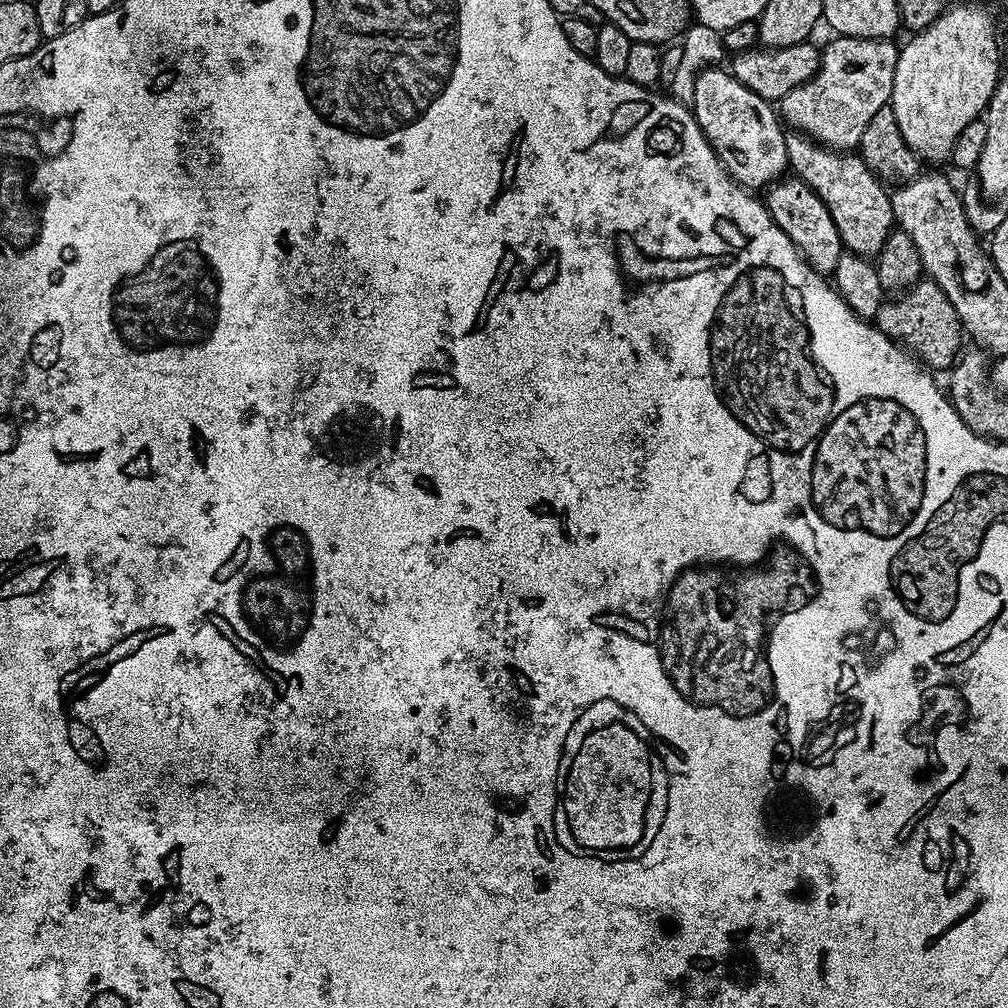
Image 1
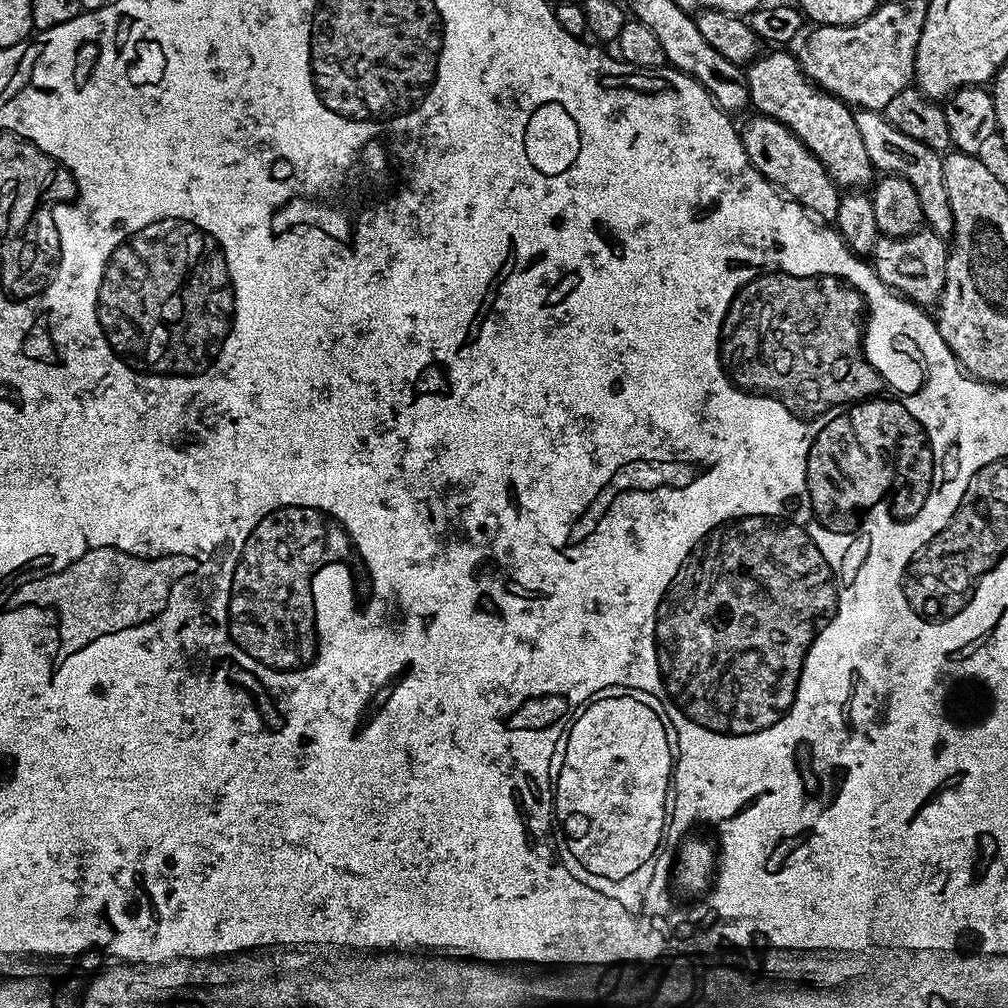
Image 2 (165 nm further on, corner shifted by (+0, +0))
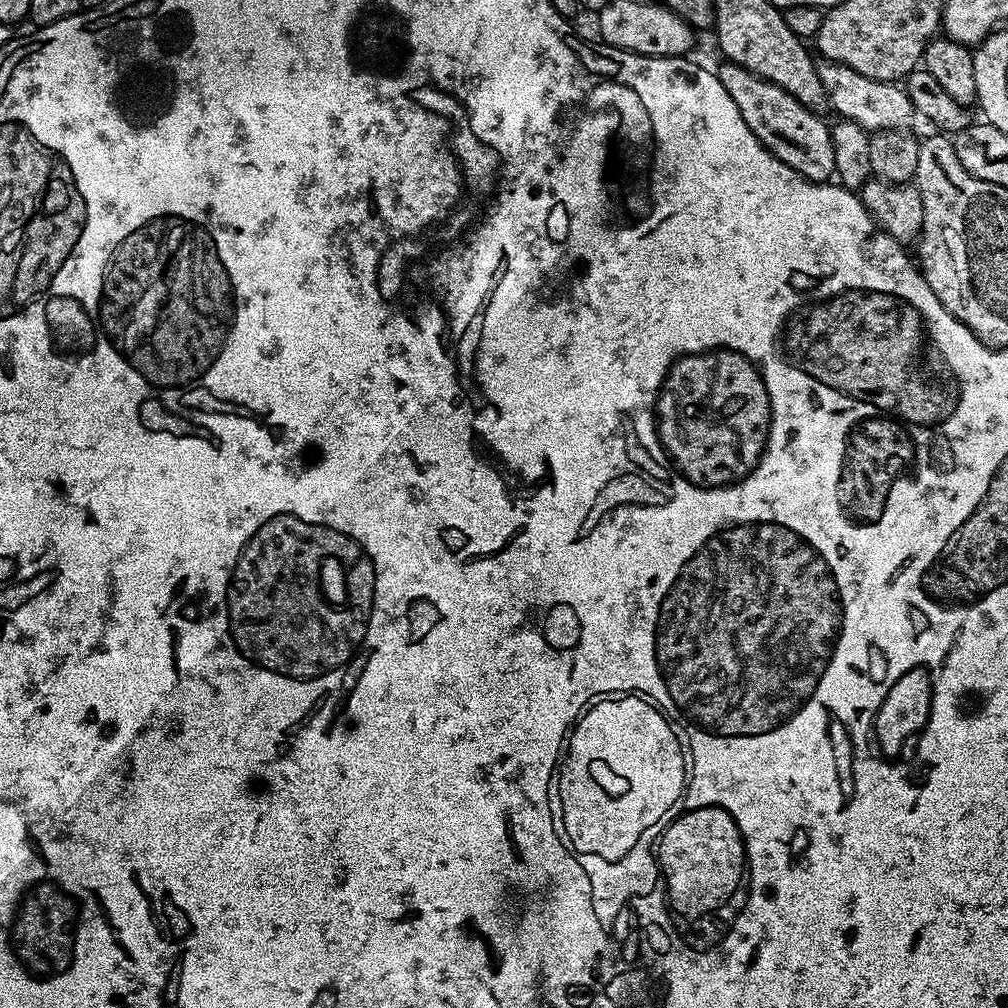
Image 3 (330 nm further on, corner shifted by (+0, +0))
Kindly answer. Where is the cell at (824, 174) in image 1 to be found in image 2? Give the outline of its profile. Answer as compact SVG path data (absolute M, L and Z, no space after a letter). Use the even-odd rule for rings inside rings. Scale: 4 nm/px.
M788 50L768 51L757 56L746 68L751 107L756 107L753 109L759 115L774 118L782 122L782 126L789 128L804 143L806 150L810 150L810 154L814 154L814 158L822 162L826 174L837 188L860 190L871 185L874 169L870 154L866 154L866 142L862 142L862 134L858 131L856 112L836 96L831 96L812 83L793 53L791 56L784 52Z

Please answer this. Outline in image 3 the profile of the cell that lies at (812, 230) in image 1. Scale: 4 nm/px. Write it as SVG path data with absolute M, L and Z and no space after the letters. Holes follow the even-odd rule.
M724 62L721 65L721 68L715 69L716 77L722 82L726 94L730 94L730 98L734 98L734 106L738 106L738 114L742 114L742 122L746 122L746 126L750 126L752 133L768 147L770 154L774 154L774 158L786 162L786 166L790 166L790 170L802 174L808 180L831 181L836 167L834 166L834 142L829 121L824 121L820 117L819 111L802 106L802 102L798 102L798 98L794 98L794 94L782 90L782 86L737 64Z

